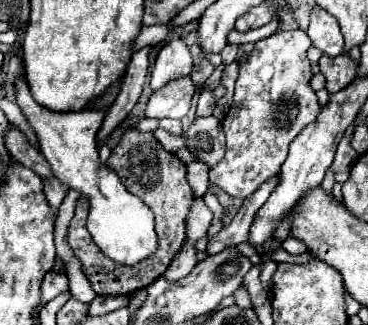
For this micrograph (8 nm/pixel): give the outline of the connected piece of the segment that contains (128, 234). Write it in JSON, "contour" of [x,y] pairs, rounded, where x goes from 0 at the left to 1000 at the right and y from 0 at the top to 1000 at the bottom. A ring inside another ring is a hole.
{"contour":[[[46,237],[46,323],[90,385],[111,471],[133,495],[144,538],[166,551],[193,588],[209,588],[220,606],[242,612],[242,668],[236,705],[264,748],[264,760],[313,809],[367,815],[416,785],[427,772],[427,717],[421,717],[421,668],[416,649],[367,600],[356,600],[334,563],[318,551],[313,526],[274,502],[264,471],[264,403],[274,391],[280,360],[296,329],[242,335],[215,348],[144,348],[122,342],[106,317],[90,311],[79,268],[63,237]]]}

